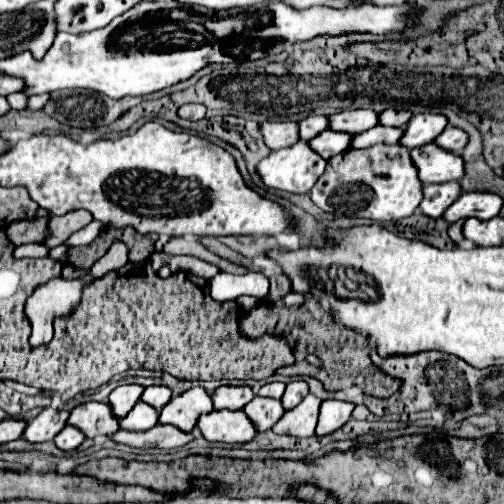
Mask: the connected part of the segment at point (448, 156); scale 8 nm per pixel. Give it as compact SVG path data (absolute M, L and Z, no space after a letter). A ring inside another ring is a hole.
M435 142L413 148L411 160L419 170L419 180L423 184L443 184L451 180L461 180L465 174L463 158L439 148Z

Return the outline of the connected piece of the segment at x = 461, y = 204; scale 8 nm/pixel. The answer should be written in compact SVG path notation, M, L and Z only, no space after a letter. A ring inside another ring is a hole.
M463 192L451 208L443 214L447 222L457 222L461 218L479 218L479 220L489 220L499 214L503 200L493 194L493 192Z

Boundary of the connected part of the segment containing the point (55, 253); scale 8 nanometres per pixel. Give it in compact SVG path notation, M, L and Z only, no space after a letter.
M63 244L63 246L55 246L55 248L50 249L49 258L55 260L55 262L59 262L59 264L67 264L67 258L69 258L67 250L69 250L69 248L71 248L71 246L67 246L67 244Z

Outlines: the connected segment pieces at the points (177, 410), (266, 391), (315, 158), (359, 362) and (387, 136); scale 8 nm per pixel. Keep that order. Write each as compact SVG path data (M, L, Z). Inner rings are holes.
M191 388L171 398L169 404L163 406L159 422L173 424L179 430L189 432L197 424L197 418L211 410L213 410L213 402L211 402L211 396L205 392L205 388Z
M269 382L259 390L259 396L269 396L269 398L281 398L285 390L283 382Z
M299 140L289 148L281 148L263 158L257 166L265 186L307 194L325 170L325 160L305 142Z
M305 300L299 308L285 308L277 304L257 304L251 312L247 312L241 320L243 334L255 338L263 332L271 334L283 334L287 336L287 342L291 344L295 364L283 368L285 376L313 376L323 382L325 390L341 390L357 384L367 394L367 384L375 384L375 392L371 396L377 398L389 398L391 396L391 384L403 384L399 378L393 378L385 374L381 368L377 368L369 358L369 344L367 338L355 330L349 330L339 326L329 310L325 310L317 300ZM315 354L321 360L321 366L311 366L307 362L307 356Z
M375 126L367 132L361 132L353 138L353 148L367 148L373 144L397 144L403 136L403 128L389 128L389 126Z

